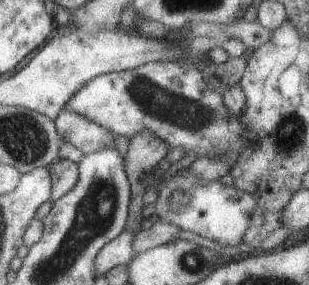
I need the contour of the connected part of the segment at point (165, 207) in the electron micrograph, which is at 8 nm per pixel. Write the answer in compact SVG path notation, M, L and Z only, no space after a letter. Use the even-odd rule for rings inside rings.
M188 167L185 170L181 170L178 174L175 174L172 178L164 179L158 188L159 198L156 202L156 212L158 213L160 219L165 220L165 222L171 222L175 226L179 226L183 231L188 230L189 232L195 233L203 238L213 240L217 242L219 246L235 246L239 242L243 241L243 236L249 228L249 220L251 220L251 214L255 212L257 208L257 198L245 190L239 190L234 186L225 186L221 184L220 180L213 180L213 182L201 182L199 176L195 176L191 172L191 168ZM182 190L184 192L185 200L180 206L173 206L169 199L172 197L173 192Z

